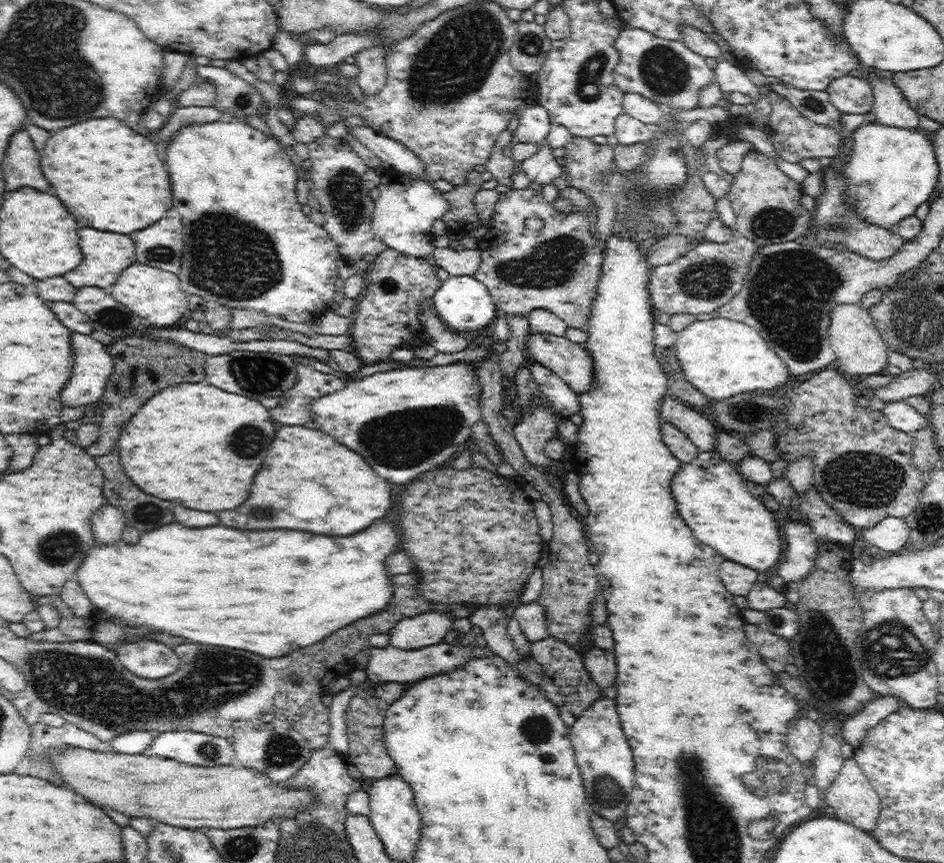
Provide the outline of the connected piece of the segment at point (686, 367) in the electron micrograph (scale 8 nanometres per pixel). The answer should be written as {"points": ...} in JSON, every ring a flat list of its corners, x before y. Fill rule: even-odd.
{"points":[[714,315,711,320,698,320,686,326,677,336,673,348,688,382,710,400,724,400,748,390,772,390,786,384,791,375,760,334,742,322]]}

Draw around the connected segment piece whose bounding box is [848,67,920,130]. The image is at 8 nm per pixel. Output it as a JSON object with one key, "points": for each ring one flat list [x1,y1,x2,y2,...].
{"points":[[864,67,849,72,854,78,869,80,873,90,873,113,876,114,878,124,905,128,906,130,919,130,919,115,908,105,908,100,900,93,892,78,870,75,870,70]]}

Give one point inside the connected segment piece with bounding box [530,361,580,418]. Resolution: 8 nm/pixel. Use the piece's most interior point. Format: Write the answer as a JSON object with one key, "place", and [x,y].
{"place":[565,403]}

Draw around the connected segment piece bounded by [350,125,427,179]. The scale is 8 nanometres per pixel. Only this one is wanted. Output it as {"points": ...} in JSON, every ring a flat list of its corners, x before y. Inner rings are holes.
{"points":[[368,125,350,127,350,133,381,160,385,170,395,169,398,173,410,175,414,179,426,178,424,161,410,147,382,135]]}

